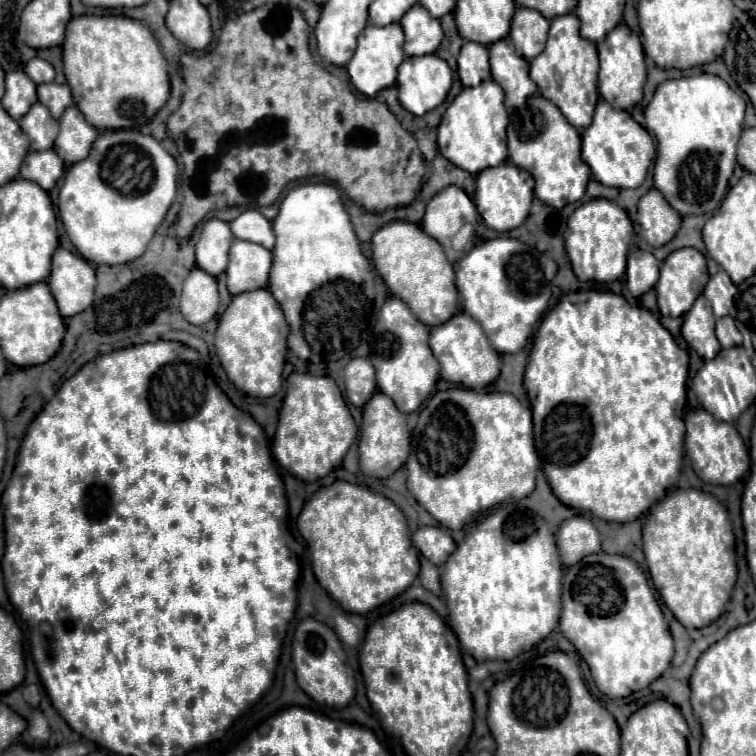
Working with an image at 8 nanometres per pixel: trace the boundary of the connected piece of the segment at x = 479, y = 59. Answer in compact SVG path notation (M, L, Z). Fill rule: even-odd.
M466 41L458 55L458 77L464 87L476 87L484 79L490 79L490 63L488 49L484 45L476 45Z

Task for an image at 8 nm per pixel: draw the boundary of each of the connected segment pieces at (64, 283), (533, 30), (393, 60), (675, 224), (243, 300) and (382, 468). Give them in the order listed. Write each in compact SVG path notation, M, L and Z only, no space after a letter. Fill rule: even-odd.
M56 249L48 285L60 315L72 317L92 305L96 273L94 267L84 261L84 257L66 249Z
M518 7L512 17L512 29L510 29L510 39L516 47L516 53L520 53L520 57L528 61L540 55L546 45L548 27L550 23L540 13L536 13L536 9Z
M392 23L386 27L368 25L358 35L358 47L356 47L350 63L346 65L352 85L368 97L374 97L378 91L382 91L386 87L392 87L396 83L396 69L398 69L400 61L404 61L402 45L404 45L404 33L398 23Z
M650 189L638 201L638 215L636 225L644 241L652 247L666 245L680 227L680 213L676 213L662 197L658 189Z
M254 289L232 297L228 309L222 313L214 337L216 355L228 379L246 395L272 397L282 387L282 367L286 357L288 323L280 313L280 305L268 289Z
M374 393L372 399L362 409L362 427L360 427L360 469L370 477L390 477L400 469L410 453L410 433L406 425L406 415L400 413L394 401L384 393Z

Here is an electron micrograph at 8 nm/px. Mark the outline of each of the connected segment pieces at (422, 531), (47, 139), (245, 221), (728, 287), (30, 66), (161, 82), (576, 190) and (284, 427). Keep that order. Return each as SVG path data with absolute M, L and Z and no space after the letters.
M436 525L420 527L412 535L412 545L434 565L442 565L448 555L456 549L454 539L442 527Z
M34 103L18 123L30 139L30 151L52 149L52 141L56 139L56 133L58 133L58 121L50 117L44 105Z
M248 209L240 213L232 223L230 229L236 239L252 241L258 243L266 249L274 247L274 233L272 233L272 223L256 209Z
M720 269L715 275L710 276L702 294L712 303L714 315L724 317L735 308L736 299L734 297L737 297L739 291L730 277L726 275L726 271Z
M40 57L30 59L30 61L26 63L24 71L26 71L26 75L28 75L34 83L48 83L48 81L54 81L54 67L52 67L48 61L40 59Z
M80 15L68 23L68 33L62 45L64 75L72 89L78 109L86 121L96 129L138 129L148 123L170 95L168 63L152 35L152 31L138 19L124 15Z
M534 95L528 99L524 109L510 115L508 151L510 159L534 177L534 195L546 205L562 209L566 203L582 199L590 173L588 165L580 161L580 133L568 125L560 109L546 97Z
M292 373L286 379L286 397L272 441L272 453L288 473L302 481L318 481L336 469L358 435L358 427L334 379L310 373Z

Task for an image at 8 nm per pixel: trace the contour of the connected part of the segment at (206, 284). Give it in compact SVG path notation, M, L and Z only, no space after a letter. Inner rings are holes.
M192 269L184 281L180 297L180 313L192 325L202 325L218 313L218 287L216 279L202 269Z

